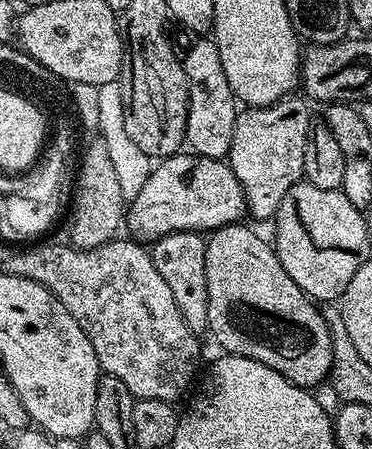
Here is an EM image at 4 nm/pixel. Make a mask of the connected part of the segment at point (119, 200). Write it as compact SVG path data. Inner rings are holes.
M94 139L81 153L79 164L76 166L76 182L72 191L71 208L73 207L73 226L69 229L68 240L74 249L91 249L107 244L118 236L123 229L123 222L127 217L127 202L123 191L119 191L119 179L115 175L115 166L111 163L111 155L107 151L107 143Z

